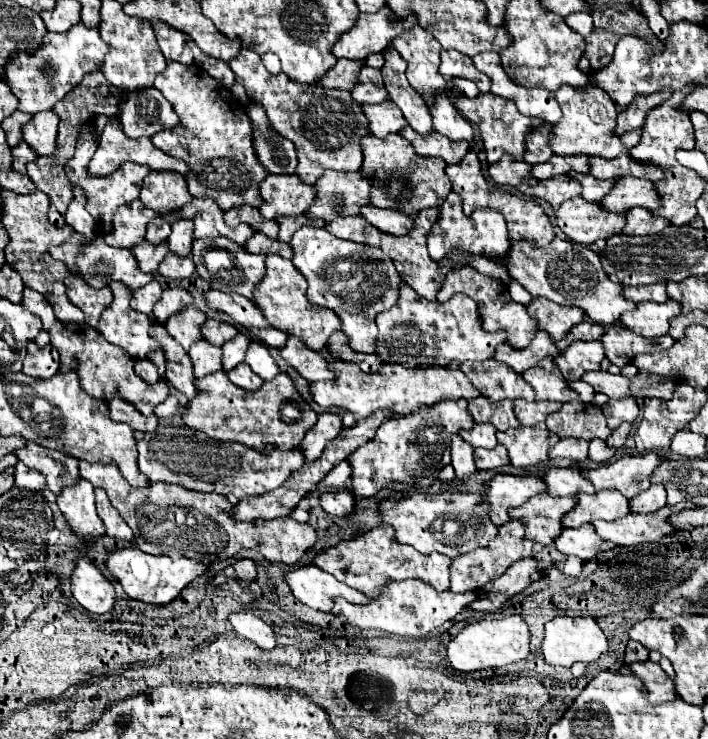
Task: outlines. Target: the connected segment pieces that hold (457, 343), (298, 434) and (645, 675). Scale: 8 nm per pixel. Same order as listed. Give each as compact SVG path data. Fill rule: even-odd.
M399 286L397 304L379 314L377 320L377 346L375 354L383 364L401 364L405 368L415 366L447 366L451 360L487 360L495 354L495 346L503 342L503 332L489 334L483 332L479 324L477 304L469 296L453 296L449 302L429 302L419 296L411 286Z
M217 370L213 374L207 374L205 378L195 380L195 388L197 396L185 406L183 424L205 432L219 442L237 442L265 454L269 454L271 450L291 450L299 446L299 440L317 420L317 414L301 400L291 378L285 374L277 374L273 380L265 382L259 392L239 392L239 388L231 384L227 374L223 370ZM287 402L299 406L301 410L301 418L293 424L285 424L281 418L281 406Z
M647 660L647 662L627 664L627 668L643 682L643 686L649 694L649 702L663 704L663 702L671 702L671 700L679 698L679 696L675 696L673 680L661 670L659 664L653 664Z

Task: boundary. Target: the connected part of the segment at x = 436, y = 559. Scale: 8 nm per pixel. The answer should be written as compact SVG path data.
M379 526L373 528L353 540L343 540L335 548L329 548L327 552L321 552L315 556L315 564L321 570L327 570L333 574L339 582L361 590L369 598L381 596L381 588L389 584L391 580L405 580L405 578L417 578L427 584L431 584L435 590L445 592L449 590L449 568L451 558L443 554L419 554L411 546L403 546L395 538L395 530L391 526Z

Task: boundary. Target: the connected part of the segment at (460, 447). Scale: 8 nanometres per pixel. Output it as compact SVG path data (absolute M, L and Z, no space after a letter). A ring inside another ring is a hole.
M461 436L451 438L451 466L455 468L457 478L465 478L477 470L473 464L473 446Z

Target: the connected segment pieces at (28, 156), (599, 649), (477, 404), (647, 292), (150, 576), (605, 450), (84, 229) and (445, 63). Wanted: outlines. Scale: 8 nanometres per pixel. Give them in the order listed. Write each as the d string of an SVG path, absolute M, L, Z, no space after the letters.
M17 144L15 148L11 148L11 156L13 156L13 170L15 172L25 172L25 164L35 160L35 152L31 152L28 144Z
M557 616L545 624L545 640L541 650L547 664L571 668L575 662L589 664L589 662L595 662L599 656L603 656L607 652L607 638L593 618Z
M479 396L479 398L469 402L467 410L473 416L475 424L493 424L501 432L507 428L519 426L519 422L515 420L515 414L513 414L513 402L511 400L491 404L489 400L483 400L483 396Z
M657 282L648 286L623 286L621 294L631 300L631 302L667 302L667 292L665 292L665 284Z
M137 546L111 552L109 560L107 560L107 568L119 580L119 584L123 586L123 590L129 598L147 602L147 604L161 604L161 606L173 602L181 594L183 588L187 588L197 576L207 572L205 564L195 562L191 558L179 558L179 560L171 560L169 556L155 558L151 554L141 552Z
M591 440L589 442L589 460L605 464L615 454L613 448L609 448L603 440Z
M73 186L73 200L67 208L67 214L65 214L65 222L67 226L71 226L73 230L83 234L87 240L93 240L97 236L97 224L93 220L93 216L85 210L85 202L87 202L87 196L81 188Z
M441 50L441 66L439 66L439 74L443 78L465 78L465 80L471 80L477 84L477 88L481 92L489 92L491 88L491 80L487 74L479 72L471 58L457 52L457 50Z

